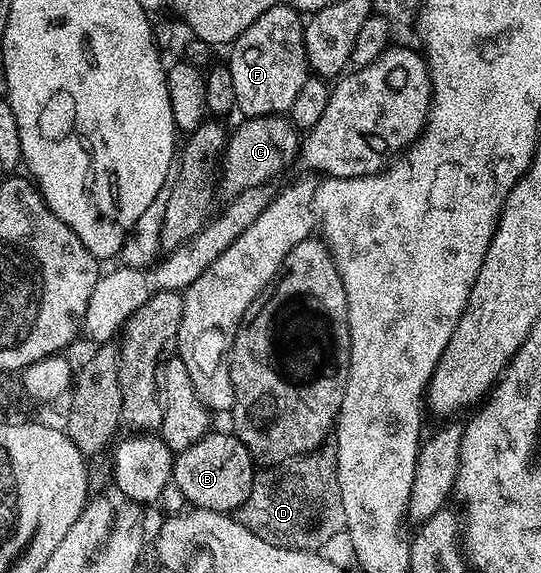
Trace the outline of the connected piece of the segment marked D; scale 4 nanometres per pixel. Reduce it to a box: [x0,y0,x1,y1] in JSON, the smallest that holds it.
[233,444,347,552]

